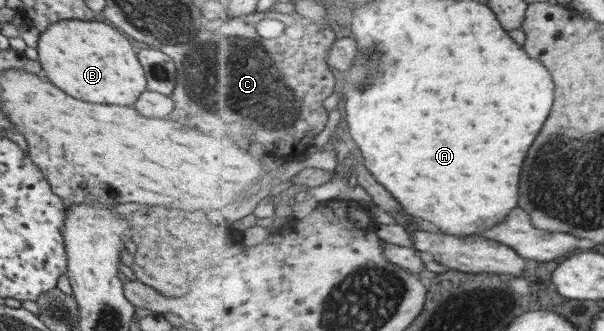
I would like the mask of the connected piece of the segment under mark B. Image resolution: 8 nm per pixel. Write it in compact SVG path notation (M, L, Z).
M67 20L47 26L36 43L37 62L49 82L71 98L95 104L133 104L145 90L145 78L136 52L123 34L101 22Z

